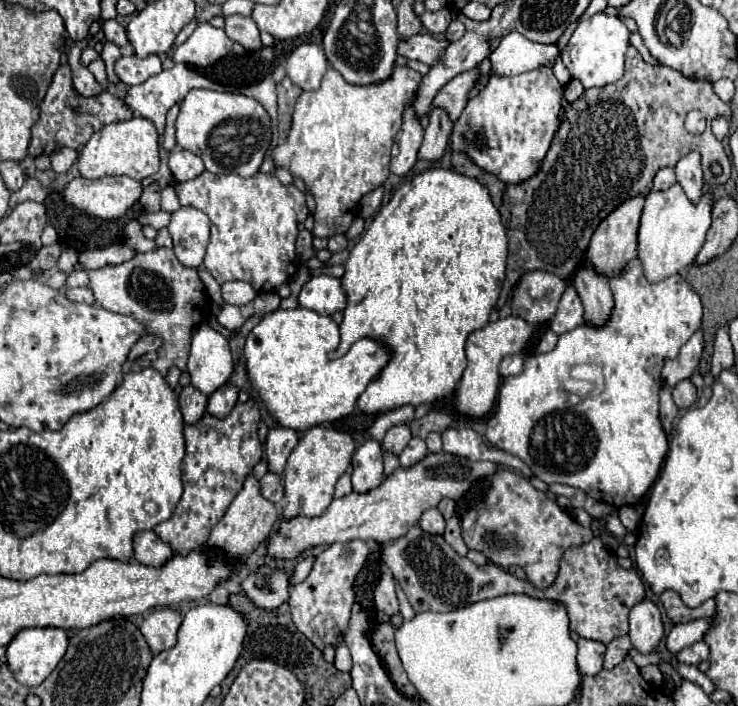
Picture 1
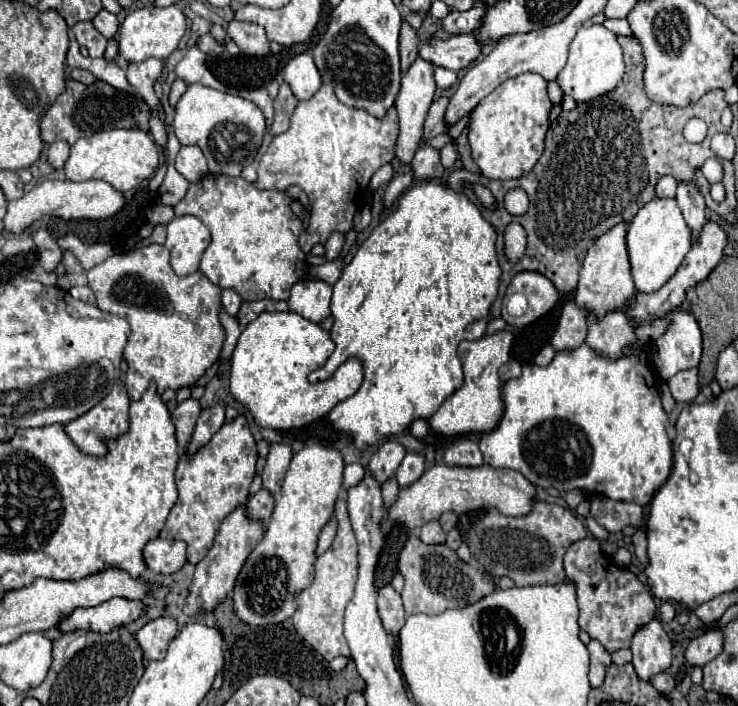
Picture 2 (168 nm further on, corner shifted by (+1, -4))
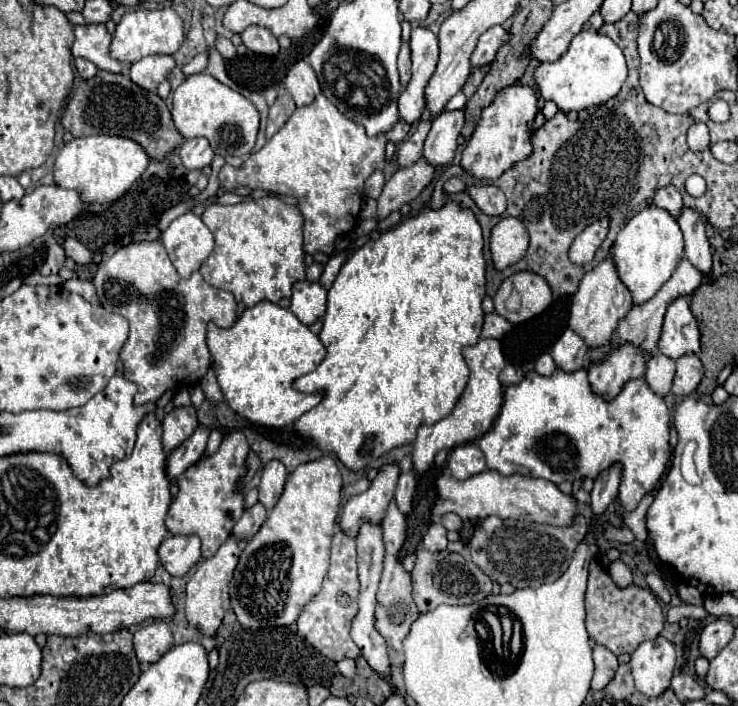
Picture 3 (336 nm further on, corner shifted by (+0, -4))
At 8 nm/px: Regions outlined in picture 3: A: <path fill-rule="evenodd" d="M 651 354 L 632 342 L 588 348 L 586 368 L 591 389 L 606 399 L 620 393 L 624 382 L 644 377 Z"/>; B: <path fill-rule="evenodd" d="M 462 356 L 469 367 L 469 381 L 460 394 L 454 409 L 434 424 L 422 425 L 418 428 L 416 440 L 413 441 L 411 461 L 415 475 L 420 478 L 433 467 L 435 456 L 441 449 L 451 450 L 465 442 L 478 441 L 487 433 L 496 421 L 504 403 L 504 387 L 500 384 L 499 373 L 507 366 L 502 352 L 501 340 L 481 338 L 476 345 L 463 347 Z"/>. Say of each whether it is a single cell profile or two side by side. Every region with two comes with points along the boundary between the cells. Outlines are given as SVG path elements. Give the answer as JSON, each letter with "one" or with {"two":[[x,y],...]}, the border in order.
{"A":"one","B":"one"}

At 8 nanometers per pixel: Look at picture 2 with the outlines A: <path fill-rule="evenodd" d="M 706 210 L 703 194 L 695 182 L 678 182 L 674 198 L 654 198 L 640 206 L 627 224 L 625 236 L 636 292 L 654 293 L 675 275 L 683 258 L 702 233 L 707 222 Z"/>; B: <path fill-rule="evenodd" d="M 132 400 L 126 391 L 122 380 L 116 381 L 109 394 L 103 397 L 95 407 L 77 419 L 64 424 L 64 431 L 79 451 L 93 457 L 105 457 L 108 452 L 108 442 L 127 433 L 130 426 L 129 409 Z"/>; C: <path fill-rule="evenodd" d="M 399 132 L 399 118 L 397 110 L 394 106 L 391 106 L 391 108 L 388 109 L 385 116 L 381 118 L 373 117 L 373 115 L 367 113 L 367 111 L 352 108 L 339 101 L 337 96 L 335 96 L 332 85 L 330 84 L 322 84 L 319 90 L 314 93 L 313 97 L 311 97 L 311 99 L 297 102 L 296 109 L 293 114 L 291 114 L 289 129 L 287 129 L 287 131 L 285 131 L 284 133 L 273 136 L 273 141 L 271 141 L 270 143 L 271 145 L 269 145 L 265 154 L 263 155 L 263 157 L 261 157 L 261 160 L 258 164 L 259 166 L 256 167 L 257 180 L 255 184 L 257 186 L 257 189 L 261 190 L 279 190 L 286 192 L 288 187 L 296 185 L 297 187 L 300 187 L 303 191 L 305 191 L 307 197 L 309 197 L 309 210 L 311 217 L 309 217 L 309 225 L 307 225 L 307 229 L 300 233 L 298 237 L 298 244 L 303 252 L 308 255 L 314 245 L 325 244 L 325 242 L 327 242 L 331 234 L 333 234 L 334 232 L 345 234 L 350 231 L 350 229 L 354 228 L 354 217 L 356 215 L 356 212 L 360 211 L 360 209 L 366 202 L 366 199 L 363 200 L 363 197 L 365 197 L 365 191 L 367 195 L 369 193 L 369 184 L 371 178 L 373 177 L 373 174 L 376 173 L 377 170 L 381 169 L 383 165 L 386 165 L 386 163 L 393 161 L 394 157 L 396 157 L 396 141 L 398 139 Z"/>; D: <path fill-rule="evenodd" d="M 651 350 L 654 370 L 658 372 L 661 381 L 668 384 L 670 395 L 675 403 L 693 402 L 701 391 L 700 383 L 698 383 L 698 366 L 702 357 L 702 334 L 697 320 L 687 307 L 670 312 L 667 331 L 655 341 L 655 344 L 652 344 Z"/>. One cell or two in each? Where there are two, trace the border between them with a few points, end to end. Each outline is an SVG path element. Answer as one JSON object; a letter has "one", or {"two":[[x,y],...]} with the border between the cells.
{"A":{"two":[[674,198],[690,231],[692,243]]},"B":"one","C":"one","D":{"two":[[697,368],[692,367],[679,370],[665,381]]}}

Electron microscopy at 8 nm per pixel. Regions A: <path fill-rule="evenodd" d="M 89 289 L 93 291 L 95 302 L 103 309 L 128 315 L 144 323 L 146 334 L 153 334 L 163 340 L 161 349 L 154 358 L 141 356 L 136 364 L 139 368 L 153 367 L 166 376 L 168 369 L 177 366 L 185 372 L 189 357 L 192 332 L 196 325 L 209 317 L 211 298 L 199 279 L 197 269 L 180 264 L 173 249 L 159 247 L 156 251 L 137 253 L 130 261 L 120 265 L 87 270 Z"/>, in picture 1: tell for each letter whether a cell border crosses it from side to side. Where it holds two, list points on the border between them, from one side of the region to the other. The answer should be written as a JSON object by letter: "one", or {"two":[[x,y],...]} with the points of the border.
{"A":"one"}

